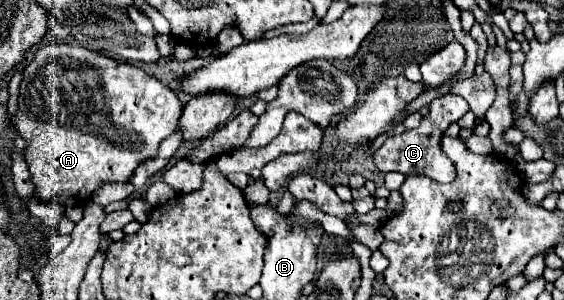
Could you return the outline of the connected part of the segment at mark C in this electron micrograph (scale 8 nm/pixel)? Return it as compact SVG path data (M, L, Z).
M446 94L446 96L438 96L430 102L430 112L428 112L428 118L422 118L420 126L414 128L414 130L404 130L402 134L394 134L390 136L376 152L374 152L374 164L376 168L382 172L382 174L388 174L388 172L400 172L404 176L412 176L412 174L418 174L418 176L428 176L436 182L454 182L456 178L456 170L454 170L454 164L450 162L450 158L442 152L442 138L444 138L444 132L446 128L460 120L466 112L468 112L468 102L462 98L462 96L454 96L454 94Z

